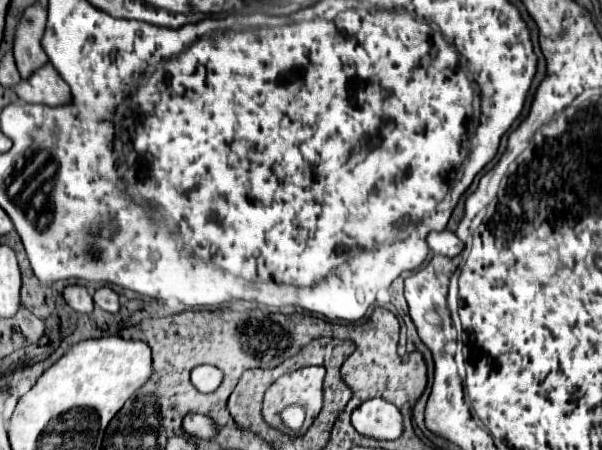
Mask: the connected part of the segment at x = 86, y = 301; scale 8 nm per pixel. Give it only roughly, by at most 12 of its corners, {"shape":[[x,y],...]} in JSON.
{"shape":[[78,284],[64,288],[66,302],[80,314],[92,312],[88,288]]}

